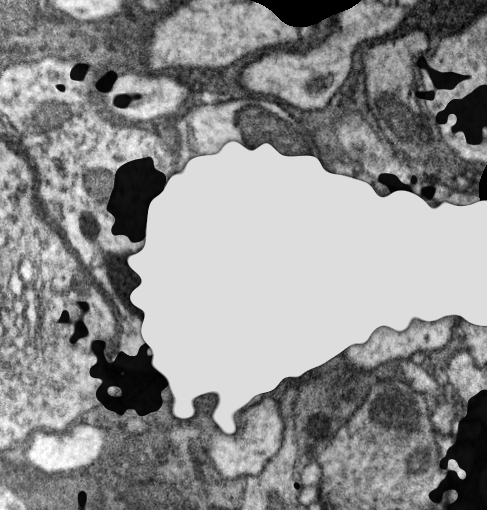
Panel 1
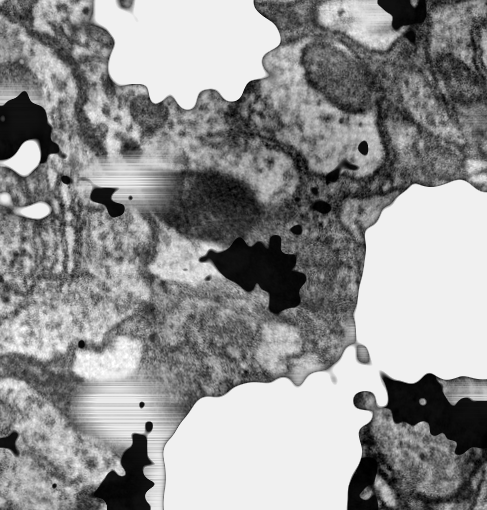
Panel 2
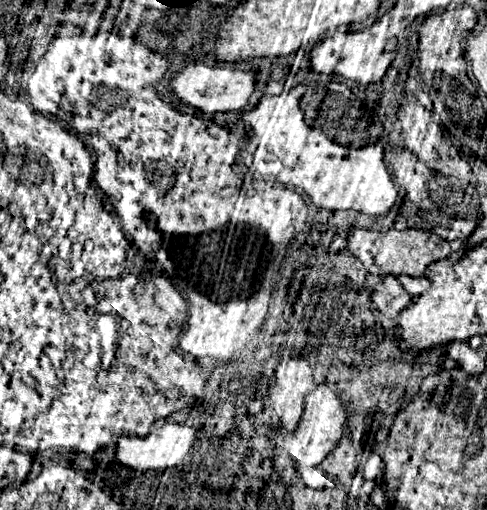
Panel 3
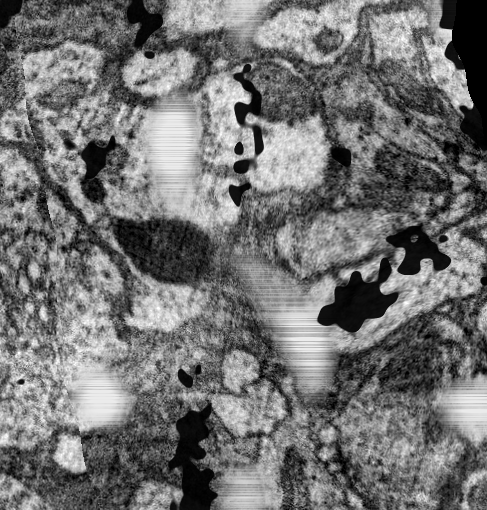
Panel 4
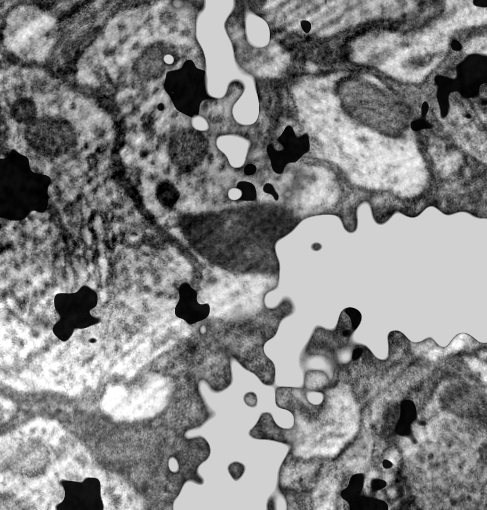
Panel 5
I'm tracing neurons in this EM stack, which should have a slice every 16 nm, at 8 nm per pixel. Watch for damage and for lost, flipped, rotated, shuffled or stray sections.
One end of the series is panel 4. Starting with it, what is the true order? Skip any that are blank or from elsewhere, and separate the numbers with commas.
4, 1, 5, 2, 3

